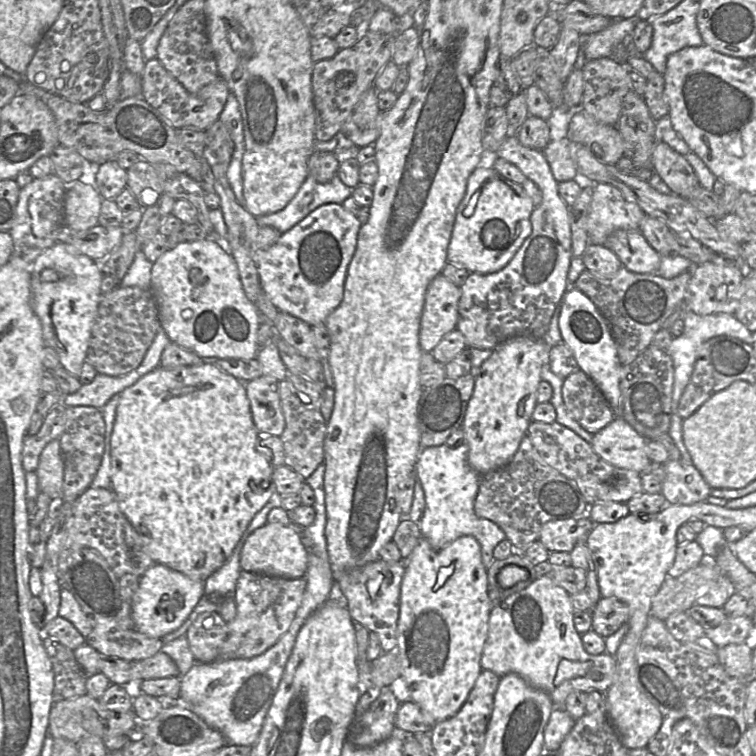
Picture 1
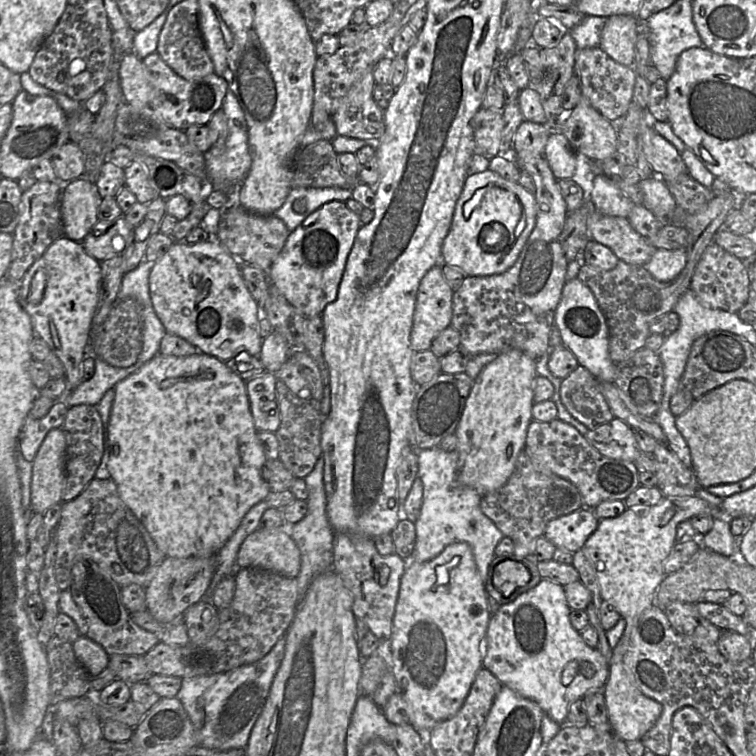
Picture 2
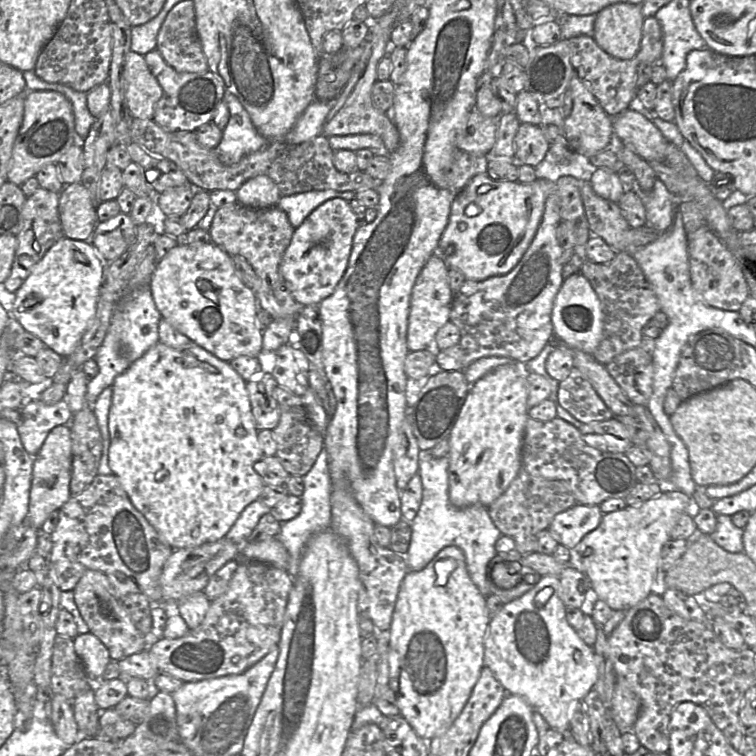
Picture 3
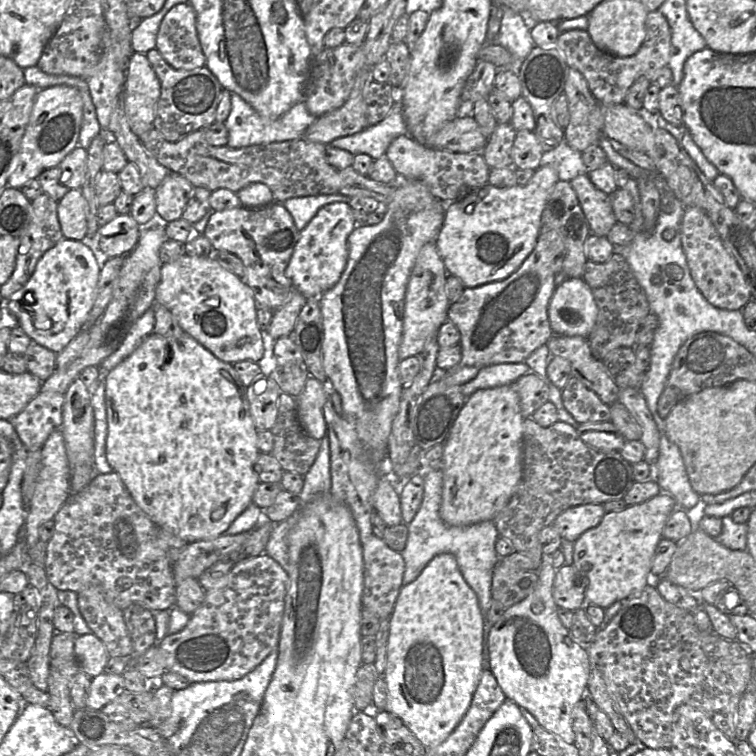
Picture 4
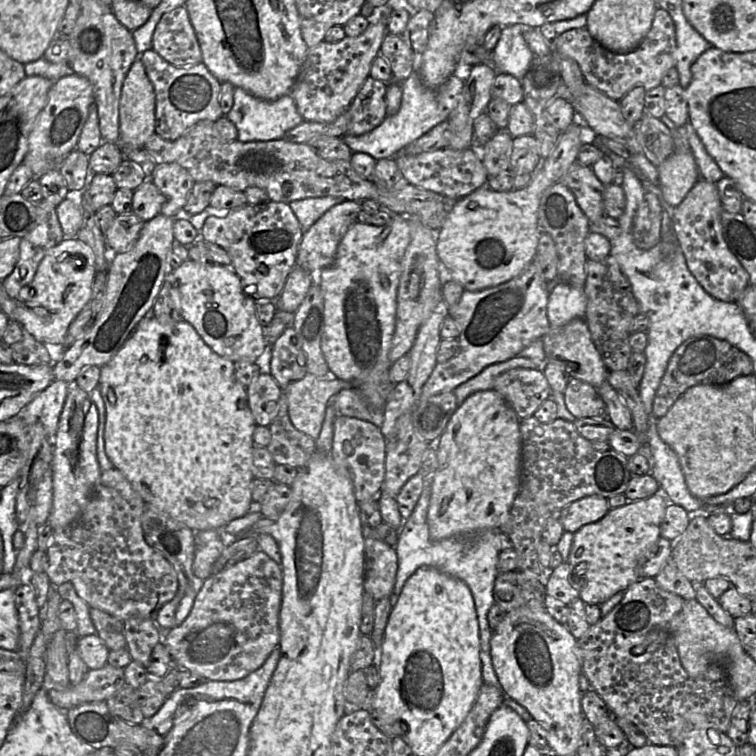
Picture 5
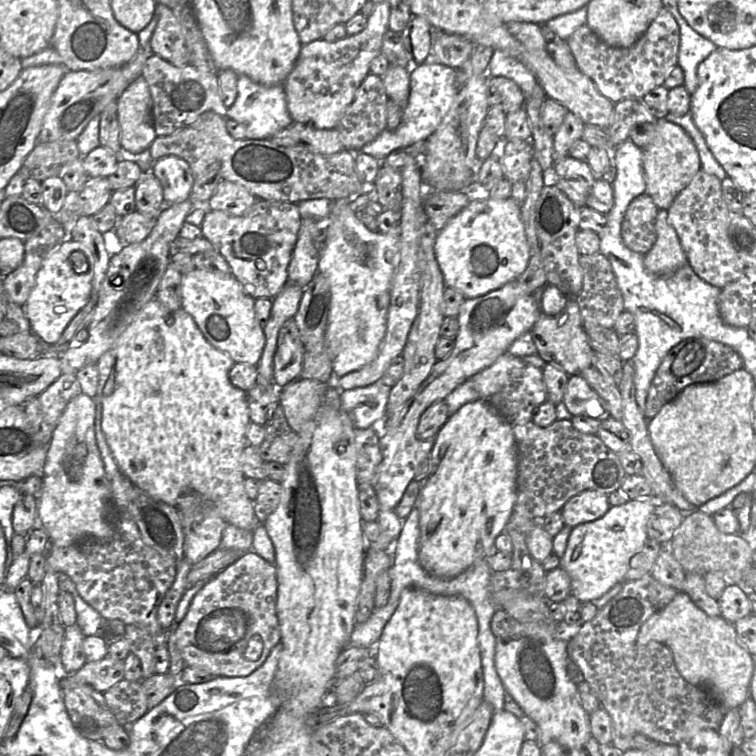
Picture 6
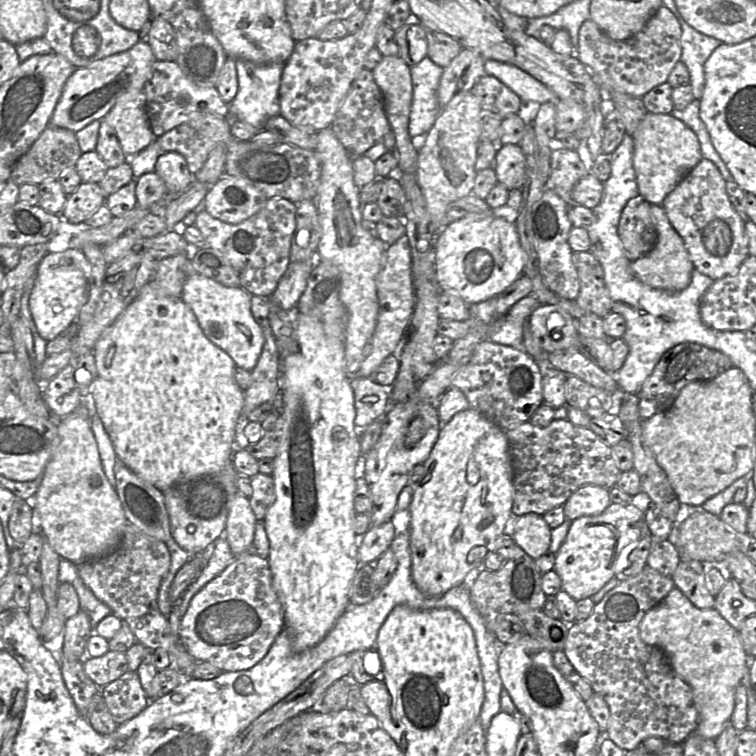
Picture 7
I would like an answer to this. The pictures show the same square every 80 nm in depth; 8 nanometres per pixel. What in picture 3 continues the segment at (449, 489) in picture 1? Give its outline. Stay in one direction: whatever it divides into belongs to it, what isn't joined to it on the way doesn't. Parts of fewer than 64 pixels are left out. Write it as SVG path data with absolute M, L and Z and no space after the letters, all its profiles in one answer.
M420 451L418 473L422 481L422 503L419 511L411 525L411 540L409 549L405 555L408 571L420 571L423 569L443 548L456 546L462 550L465 556L466 567L469 576L481 594L485 597L491 593L487 584L486 568L491 559L497 554L495 550L496 541L502 535L489 516L487 508L482 504L458 508L449 499L449 479L448 479L449 460L448 457L436 458L431 451Z

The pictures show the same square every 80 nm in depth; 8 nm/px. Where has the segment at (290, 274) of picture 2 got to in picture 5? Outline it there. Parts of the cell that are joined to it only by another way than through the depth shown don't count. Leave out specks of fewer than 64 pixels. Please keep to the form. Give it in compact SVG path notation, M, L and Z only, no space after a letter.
M344 200L328 209L308 230L303 231L296 265L309 272L312 284L320 285L321 271L333 263L341 239L349 227L357 221L357 215L361 209L361 201Z

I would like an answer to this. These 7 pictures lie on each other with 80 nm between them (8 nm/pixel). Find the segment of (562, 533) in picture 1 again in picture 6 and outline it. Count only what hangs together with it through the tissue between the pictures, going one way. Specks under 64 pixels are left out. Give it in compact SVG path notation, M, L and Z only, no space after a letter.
M585 490L573 496L561 509L565 525L572 528L604 516L611 508L608 495Z

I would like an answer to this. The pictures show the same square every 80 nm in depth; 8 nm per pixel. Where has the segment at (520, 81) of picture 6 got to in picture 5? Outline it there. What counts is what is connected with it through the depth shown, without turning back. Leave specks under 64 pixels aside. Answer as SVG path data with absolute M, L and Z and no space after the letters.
M514 24L502 28L492 51L492 65L497 73L510 74L519 80L526 74L534 56L523 37L527 27L530 26Z

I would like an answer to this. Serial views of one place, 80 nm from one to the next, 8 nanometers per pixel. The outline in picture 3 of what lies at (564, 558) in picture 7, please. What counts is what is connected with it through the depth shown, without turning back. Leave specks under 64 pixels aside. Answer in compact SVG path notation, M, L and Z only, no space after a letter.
M667 491L639 505L603 514L599 526L589 532L574 548L582 557L585 575L599 600L614 611L626 611L656 592L659 560L663 546L671 539L671 531L681 514L689 514L692 497L681 491Z

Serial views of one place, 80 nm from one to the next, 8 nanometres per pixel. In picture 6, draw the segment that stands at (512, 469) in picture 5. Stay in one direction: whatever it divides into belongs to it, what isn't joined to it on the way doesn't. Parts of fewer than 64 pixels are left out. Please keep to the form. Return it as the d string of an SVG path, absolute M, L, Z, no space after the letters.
M483 399L461 406L451 414L435 436L429 456L430 473L420 482L414 507L420 513L418 559L425 571L441 578L452 578L495 549L496 537L504 532L517 501L518 462L513 425Z

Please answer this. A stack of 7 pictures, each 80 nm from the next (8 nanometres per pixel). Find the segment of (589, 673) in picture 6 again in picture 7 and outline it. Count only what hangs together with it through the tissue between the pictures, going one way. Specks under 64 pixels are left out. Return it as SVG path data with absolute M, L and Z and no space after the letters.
M647 565L638 575L620 582L616 587L607 592L602 600L595 604L593 612L586 620L574 622L573 624L569 625L569 631L565 640L563 652L573 665L575 671L578 672L586 681L588 681L593 691L601 695L607 703L610 711L610 717L604 736L608 737L624 751L636 749L645 739L649 737L663 738L672 743L683 743L689 736L695 733L699 723L699 715L690 686L675 672L663 650L658 647L645 644L641 640L639 634L639 625L645 614L651 608L660 603L674 587L675 584L671 577L661 574L659 571Z

